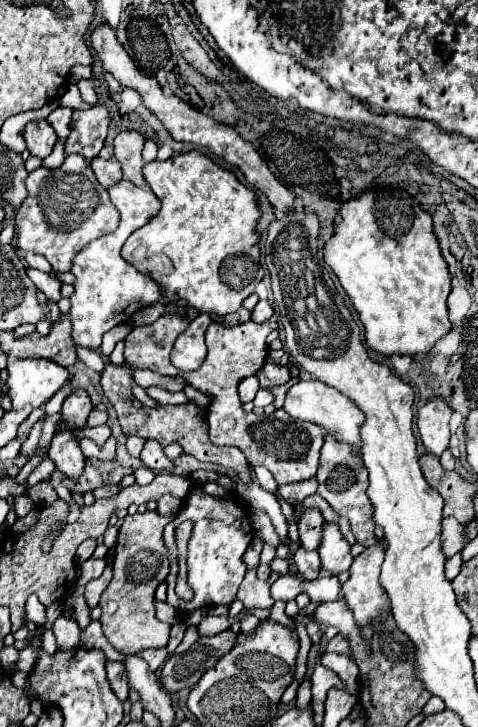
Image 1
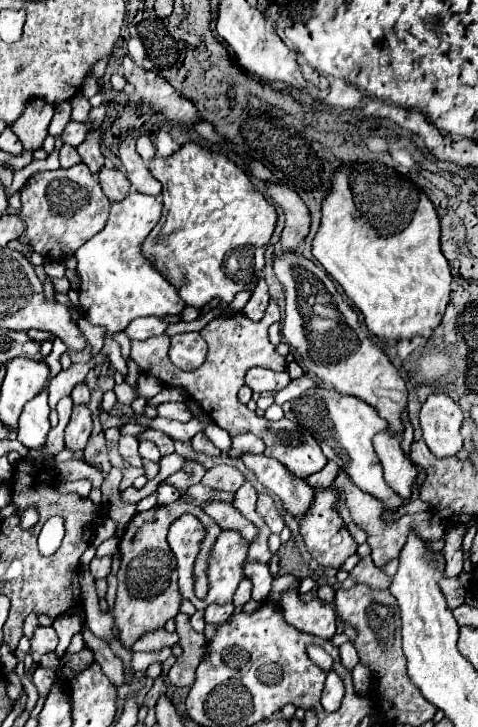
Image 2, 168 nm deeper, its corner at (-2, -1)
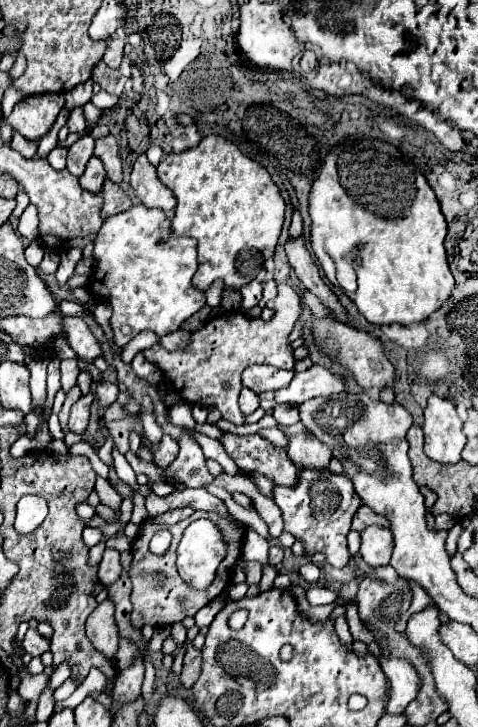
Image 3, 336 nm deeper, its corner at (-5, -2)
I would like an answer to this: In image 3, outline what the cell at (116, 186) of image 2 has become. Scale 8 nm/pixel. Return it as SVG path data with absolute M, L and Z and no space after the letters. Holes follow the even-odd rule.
M110 179L104 181L102 195L104 195L102 217L110 217L110 215L122 213L122 211L126 211L126 209L132 207L132 199L130 199L130 195L128 195L118 183L112 183Z

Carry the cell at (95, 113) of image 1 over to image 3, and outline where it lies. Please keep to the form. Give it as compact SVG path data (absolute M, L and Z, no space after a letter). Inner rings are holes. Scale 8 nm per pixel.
M92 157L86 165L86 171L82 173L80 177L80 185L92 193L98 193L102 189L102 183L106 179L106 169L104 169L104 163L102 159L98 157Z

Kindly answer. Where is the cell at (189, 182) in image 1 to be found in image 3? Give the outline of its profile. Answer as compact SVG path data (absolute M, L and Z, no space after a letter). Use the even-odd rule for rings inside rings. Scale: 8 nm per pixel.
M208 135L194 149L166 155L158 165L158 177L178 201L172 217L172 235L186 235L198 241L194 287L206 293L220 279L224 287L238 291L250 283L260 273L262 263L274 255L284 223L286 205L270 173L246 157L232 141Z

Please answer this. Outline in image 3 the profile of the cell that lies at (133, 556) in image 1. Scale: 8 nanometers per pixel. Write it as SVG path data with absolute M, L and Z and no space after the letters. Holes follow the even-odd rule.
M208 513L208 519L214 521L214 523L220 527L220 531L222 531L222 535L224 535L224 539L226 539L226 543L228 543L228 555L226 555L226 559L222 559L222 563L220 563L220 567L218 567L218 571L216 571L216 579L214 579L214 583L212 583L206 591L194 591L194 589L190 589L190 587L182 581L182 577L178 575L178 571L176 571L176 545L178 545L180 537L182 537L182 531L194 521L194 517L190 515L190 517L186 517L186 519L182 519L180 523L174 523L174 525L142 523L140 533L138 533L138 537L134 539L132 549L130 549L132 555L134 555L132 567L130 567L130 571L128 571L128 573L130 573L130 579L132 579L132 605L134 605L132 615L130 615L132 627L142 629L144 625L152 625L152 627L174 625L174 623L182 621L182 619L188 617L188 615L196 615L198 609L202 609L206 603L210 603L214 597L218 597L218 595L228 587L234 561L240 557L242 531L236 531L236 527L234 527L230 521L222 519L222 517L212 517L212 513ZM160 529L168 529L168 531L172 533L172 545L170 545L170 549L166 551L166 555L152 555L150 549L148 549L148 543L150 543L150 539L154 537L154 533L160 531Z

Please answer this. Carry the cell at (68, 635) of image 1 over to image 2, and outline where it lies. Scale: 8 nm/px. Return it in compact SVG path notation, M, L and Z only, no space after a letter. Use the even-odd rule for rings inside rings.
M37 626L29 642L31 642L31 656L35 662L39 662L39 658L41 658L43 654L55 652L59 638L57 638L53 626L49 626L49 628Z

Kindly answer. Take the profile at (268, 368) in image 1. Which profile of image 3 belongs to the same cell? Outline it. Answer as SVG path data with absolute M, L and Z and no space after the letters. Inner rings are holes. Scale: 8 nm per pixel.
M250 365L242 373L242 383L254 393L264 393L264 391L278 391L290 385L292 377L294 377L294 371L282 371L270 365Z

